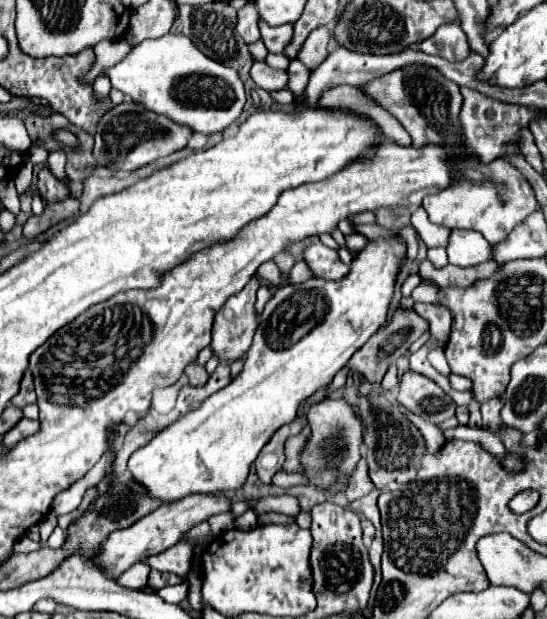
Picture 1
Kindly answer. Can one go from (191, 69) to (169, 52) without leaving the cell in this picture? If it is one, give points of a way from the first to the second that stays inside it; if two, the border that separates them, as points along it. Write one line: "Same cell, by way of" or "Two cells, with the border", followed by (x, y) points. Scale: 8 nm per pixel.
Same cell, by way of (182, 60)

